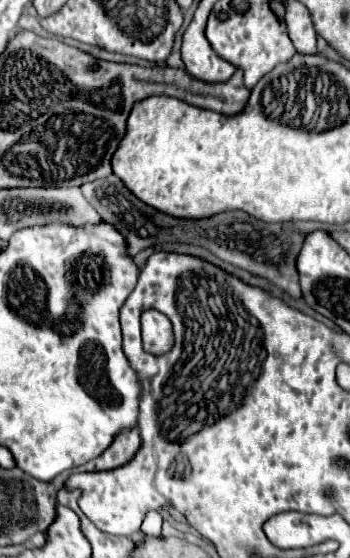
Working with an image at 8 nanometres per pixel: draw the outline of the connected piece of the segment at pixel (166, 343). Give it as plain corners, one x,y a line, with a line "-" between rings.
149,309
143,312
140,321
143,349
146,352
167,352
171,349
174,335
172,324
169,324
167,316
156,309

